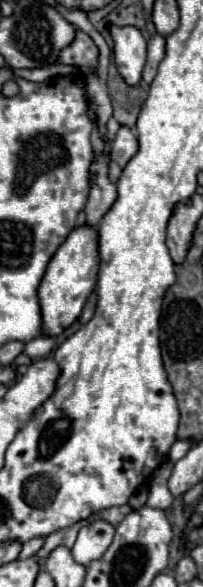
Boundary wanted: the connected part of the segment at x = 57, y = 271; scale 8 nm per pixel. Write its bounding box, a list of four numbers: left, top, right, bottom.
[38,225,98,337]

